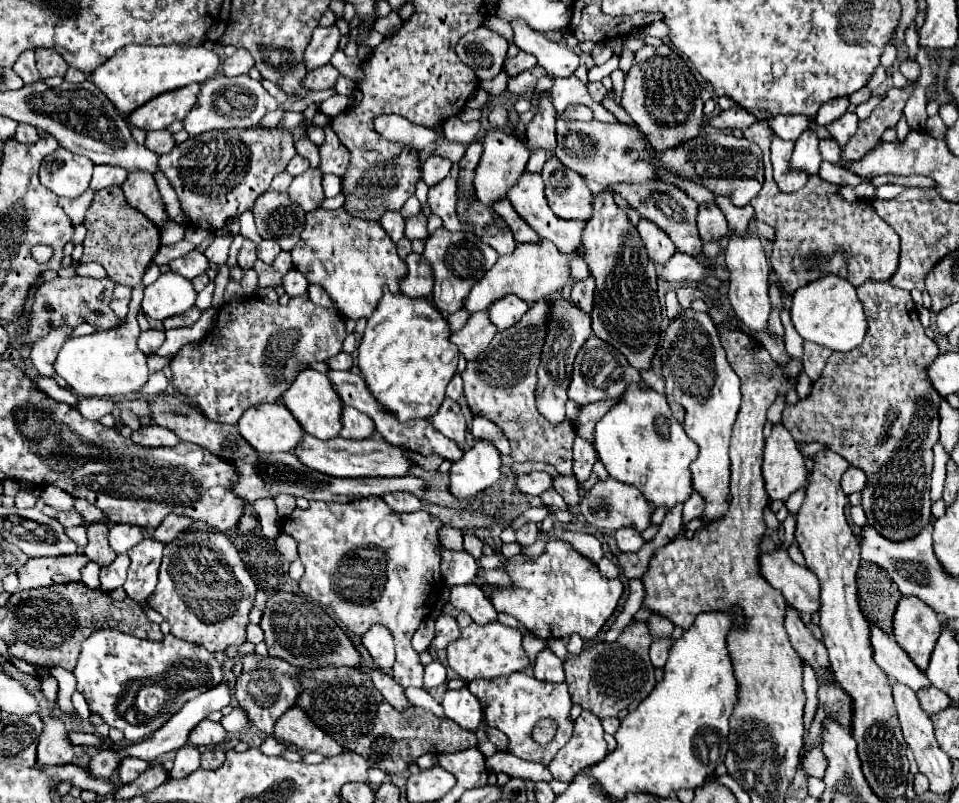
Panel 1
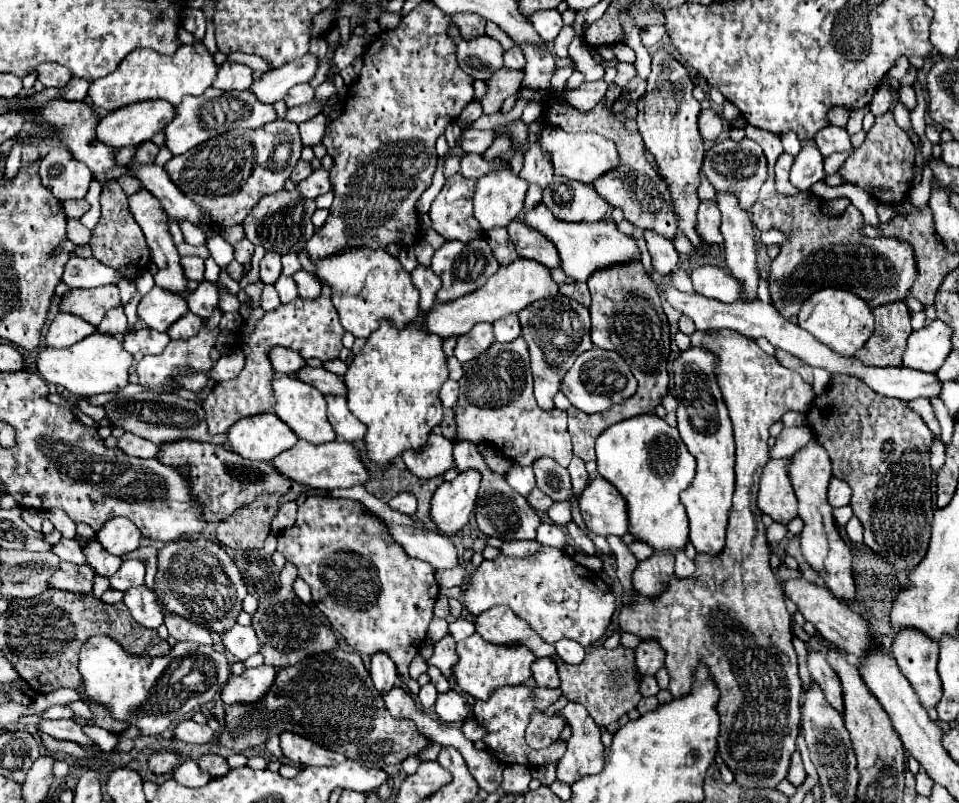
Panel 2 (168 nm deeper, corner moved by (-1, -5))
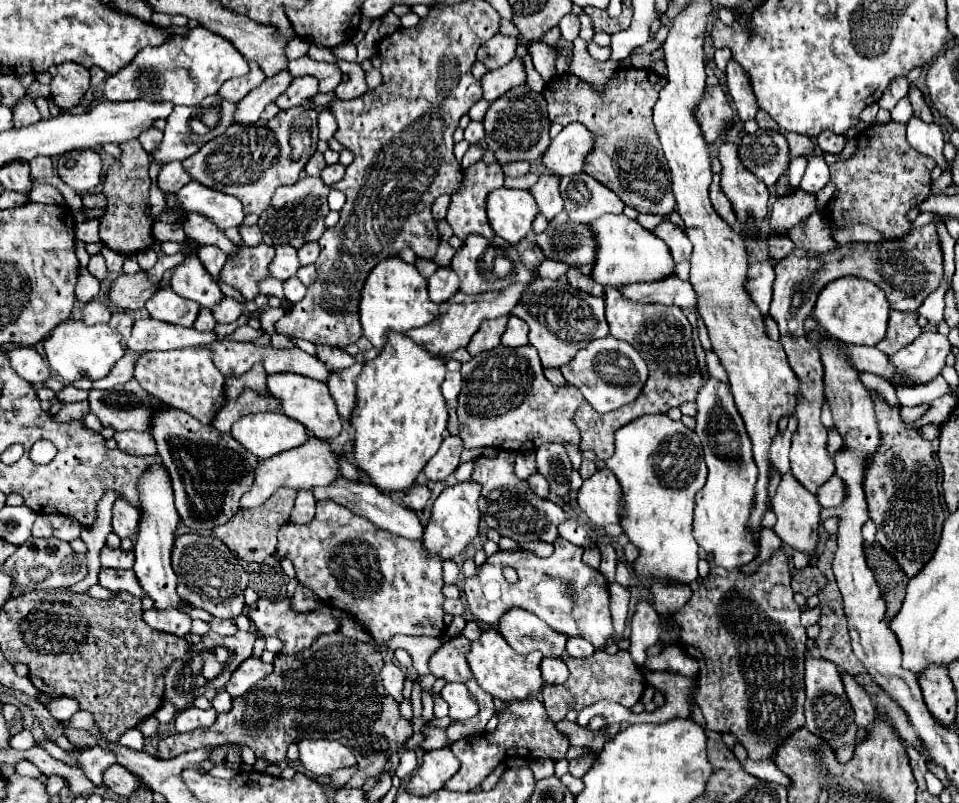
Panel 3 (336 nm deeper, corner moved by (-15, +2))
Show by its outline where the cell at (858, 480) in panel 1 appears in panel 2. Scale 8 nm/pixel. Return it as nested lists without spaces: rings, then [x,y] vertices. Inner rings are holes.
[[[832,479],[828,485],[828,501],[832,507],[844,507],[850,503],[850,487],[842,479]]]

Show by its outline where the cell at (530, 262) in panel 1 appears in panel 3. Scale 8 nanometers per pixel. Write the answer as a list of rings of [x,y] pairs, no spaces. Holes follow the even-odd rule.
[[[534,274],[534,278],[530,282],[520,282],[520,284],[512,284],[504,290],[498,292],[484,292],[484,294],[464,294],[464,292],[456,292],[450,300],[440,304],[440,314],[436,316],[436,320],[432,320],[428,326],[410,330],[408,336],[414,338],[414,342],[418,342],[420,346],[424,346],[428,352],[432,354],[442,354],[448,356],[452,354],[456,348],[466,346],[472,338],[472,334],[480,328],[482,320],[494,320],[500,316],[506,316],[512,312],[512,308],[516,306],[516,302],[520,302],[520,298],[524,296],[524,290],[528,290],[530,284],[534,284],[540,276]]]

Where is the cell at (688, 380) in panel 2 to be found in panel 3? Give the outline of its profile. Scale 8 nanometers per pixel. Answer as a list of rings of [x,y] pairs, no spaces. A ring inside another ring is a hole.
[[[708,378],[696,396],[696,434],[702,440],[708,480],[694,500],[694,536],[698,544],[714,556],[716,566],[732,570],[758,556],[756,538],[746,532],[758,468],[752,458],[752,444],[744,422],[734,406],[730,386],[716,378]]]

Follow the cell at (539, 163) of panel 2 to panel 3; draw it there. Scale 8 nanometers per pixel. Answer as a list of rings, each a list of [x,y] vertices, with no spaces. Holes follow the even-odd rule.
[[[542,174],[538,182],[530,188],[530,192],[536,198],[538,210],[546,216],[546,220],[552,220],[556,214],[562,212],[562,196],[560,196],[560,176],[556,174]]]

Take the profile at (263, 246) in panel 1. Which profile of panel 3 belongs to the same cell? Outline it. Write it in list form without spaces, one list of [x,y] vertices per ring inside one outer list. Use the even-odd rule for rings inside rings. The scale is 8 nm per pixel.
[[[276,246],[276,256],[268,268],[270,276],[284,282],[290,276],[294,276],[298,272],[298,268],[300,268],[300,264],[298,264],[298,256],[296,256],[296,248]]]

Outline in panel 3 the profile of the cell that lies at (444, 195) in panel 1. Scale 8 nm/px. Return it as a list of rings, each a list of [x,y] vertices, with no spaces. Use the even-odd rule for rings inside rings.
[[[476,162],[474,166],[464,170],[464,182],[460,186],[458,192],[454,192],[452,202],[448,206],[448,214],[446,220],[452,226],[454,234],[464,240],[468,234],[480,234],[484,238],[492,238],[494,230],[488,224],[488,216],[486,216],[486,196],[494,190],[500,188],[504,182],[504,172],[500,170],[500,166],[486,166],[484,162]]]

